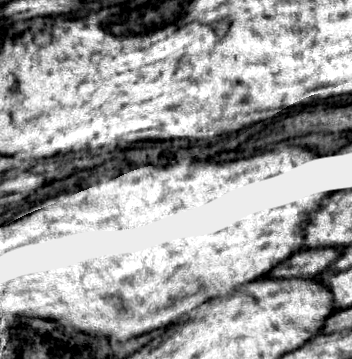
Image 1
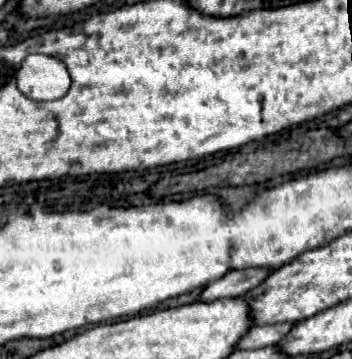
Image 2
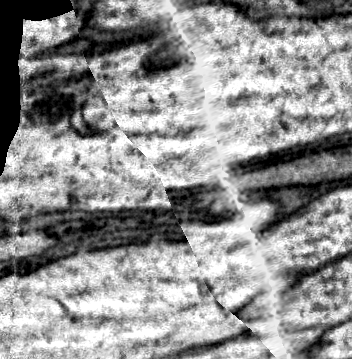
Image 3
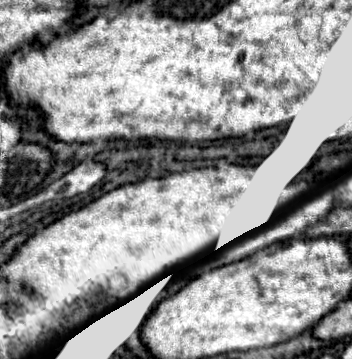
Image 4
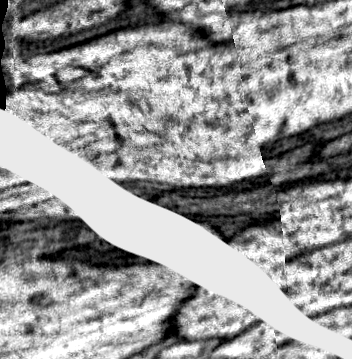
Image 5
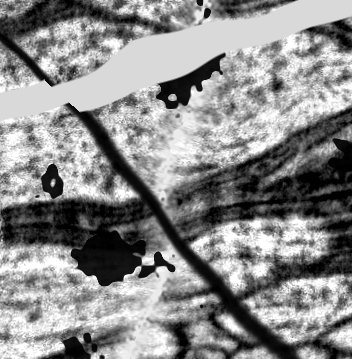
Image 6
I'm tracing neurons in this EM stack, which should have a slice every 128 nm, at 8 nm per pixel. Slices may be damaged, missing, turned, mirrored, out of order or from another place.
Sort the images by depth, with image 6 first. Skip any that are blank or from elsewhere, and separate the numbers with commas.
6, 5, 2, 3, 1, 4

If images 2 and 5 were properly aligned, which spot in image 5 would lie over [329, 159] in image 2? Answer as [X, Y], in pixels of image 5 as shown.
[351, 161]

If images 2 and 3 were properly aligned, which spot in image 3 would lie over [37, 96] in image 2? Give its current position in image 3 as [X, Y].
[80, 137]

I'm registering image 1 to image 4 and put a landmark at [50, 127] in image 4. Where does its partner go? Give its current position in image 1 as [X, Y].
[21, 129]

